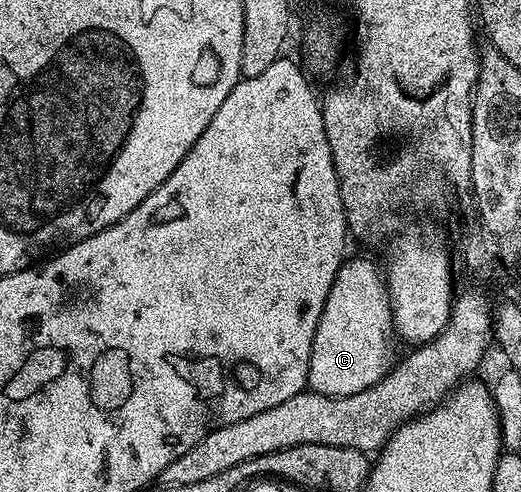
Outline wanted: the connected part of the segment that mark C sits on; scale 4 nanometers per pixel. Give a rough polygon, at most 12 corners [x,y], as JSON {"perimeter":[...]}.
{"perimeter":[[342,261],[311,343],[307,385],[355,395],[391,368],[387,282]]}

